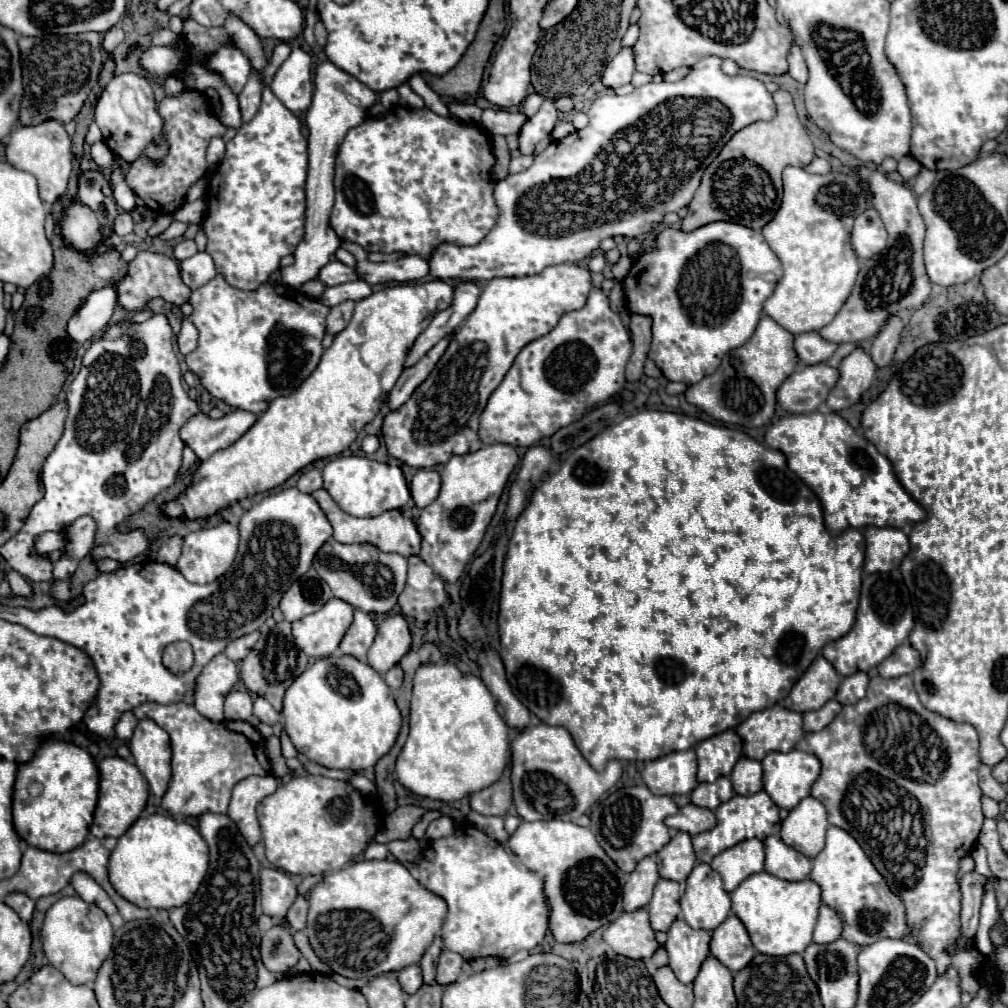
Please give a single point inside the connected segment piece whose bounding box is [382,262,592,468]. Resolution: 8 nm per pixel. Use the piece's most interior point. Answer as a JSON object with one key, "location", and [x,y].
{"location":[442,418]}

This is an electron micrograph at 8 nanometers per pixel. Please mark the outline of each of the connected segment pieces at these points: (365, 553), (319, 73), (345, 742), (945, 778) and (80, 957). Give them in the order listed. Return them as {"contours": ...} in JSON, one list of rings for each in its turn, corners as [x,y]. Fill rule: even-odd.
{"contours":[[[[328,540],[314,558],[314,568],[328,582],[334,596],[352,604],[362,612],[386,614],[398,604],[398,596],[406,584],[408,562],[400,554],[386,554],[372,544],[340,544]]],[[[330,60],[320,62],[314,76],[312,106],[306,112],[308,136],[308,178],[306,178],[306,234],[294,252],[294,264],[282,268],[282,280],[290,288],[298,288],[306,280],[314,280],[318,270],[328,264],[330,256],[340,246],[340,238],[330,228],[330,212],[334,204],[334,162],[346,132],[366,120],[366,110],[376,102],[376,92],[358,82],[348,72],[336,68]]],[[[350,656],[316,660],[284,696],[284,730],[294,748],[326,768],[362,772],[388,754],[400,732],[400,710],[392,690],[366,662]]],[[[910,674],[888,680],[876,676],[870,680],[862,700],[844,706],[832,724],[820,732],[808,734],[806,742],[808,750],[822,762],[822,772],[812,786],[812,796],[824,804],[828,822],[846,830],[862,846],[890,890],[904,900],[912,936],[918,940],[920,948],[936,960],[938,974],[954,964],[962,978],[960,988],[976,994],[984,956],[974,946],[968,946],[954,956],[946,952],[946,946],[952,946],[960,932],[960,890],[956,884],[958,860],[974,848],[984,820],[980,810],[982,790],[978,786],[980,750],[976,730],[970,724],[946,720],[924,708],[914,692]]],[[[60,898],[46,912],[42,924],[42,944],[48,962],[58,968],[72,984],[90,984],[96,978],[100,964],[112,952],[112,924],[108,916],[94,904],[86,904],[82,898]]]]}

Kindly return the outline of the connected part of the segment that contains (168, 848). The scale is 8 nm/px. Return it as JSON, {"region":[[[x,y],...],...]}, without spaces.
{"region":[[[152,814],[138,818],[110,854],[108,876],[114,890],[138,908],[170,910],[186,904],[198,890],[208,870],[208,846],[200,832],[172,816]]]}

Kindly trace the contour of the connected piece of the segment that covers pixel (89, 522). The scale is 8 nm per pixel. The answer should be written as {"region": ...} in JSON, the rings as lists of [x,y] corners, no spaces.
{"region":[[[80,516],[78,520],[72,522],[72,526],[70,526],[70,542],[68,542],[68,546],[64,550],[64,556],[54,564],[54,580],[56,582],[52,586],[52,594],[58,600],[68,600],[68,596],[70,596],[68,576],[76,570],[78,562],[92,548],[94,532],[96,532],[96,524],[94,524],[92,516]]]}

